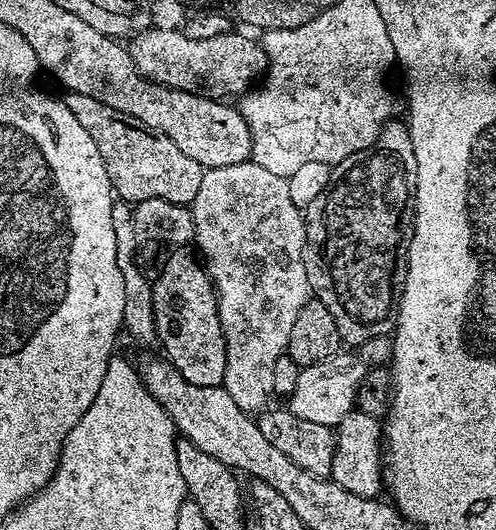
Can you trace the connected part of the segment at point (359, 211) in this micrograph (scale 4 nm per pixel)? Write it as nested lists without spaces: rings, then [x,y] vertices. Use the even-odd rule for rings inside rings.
[[[391,118],[372,146],[333,165],[330,185],[316,194],[304,209],[304,270],[308,274],[313,299],[324,302],[332,318],[336,318],[343,345],[357,346],[368,342],[368,338],[390,336],[398,323],[398,301],[402,298],[406,281],[410,240],[414,237],[415,190],[416,150],[412,150],[410,129],[398,118]]]

